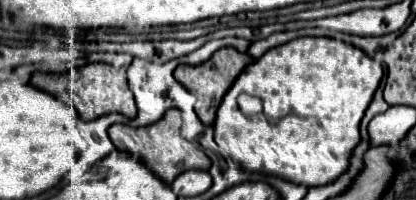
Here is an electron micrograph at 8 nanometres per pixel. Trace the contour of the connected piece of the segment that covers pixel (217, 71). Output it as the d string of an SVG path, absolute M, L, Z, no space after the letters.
M221 48L217 50L207 62L203 64L197 64L197 66L187 66L187 64L181 64L175 68L175 78L189 90L197 96L197 102L195 102L195 112L197 116L201 118L201 122L205 124L213 124L215 120L215 114L217 114L217 108L225 96L225 92L233 86L235 78L243 72L243 68L249 64L249 60L253 62L253 58L249 54L243 54L243 52L237 52L235 48Z

